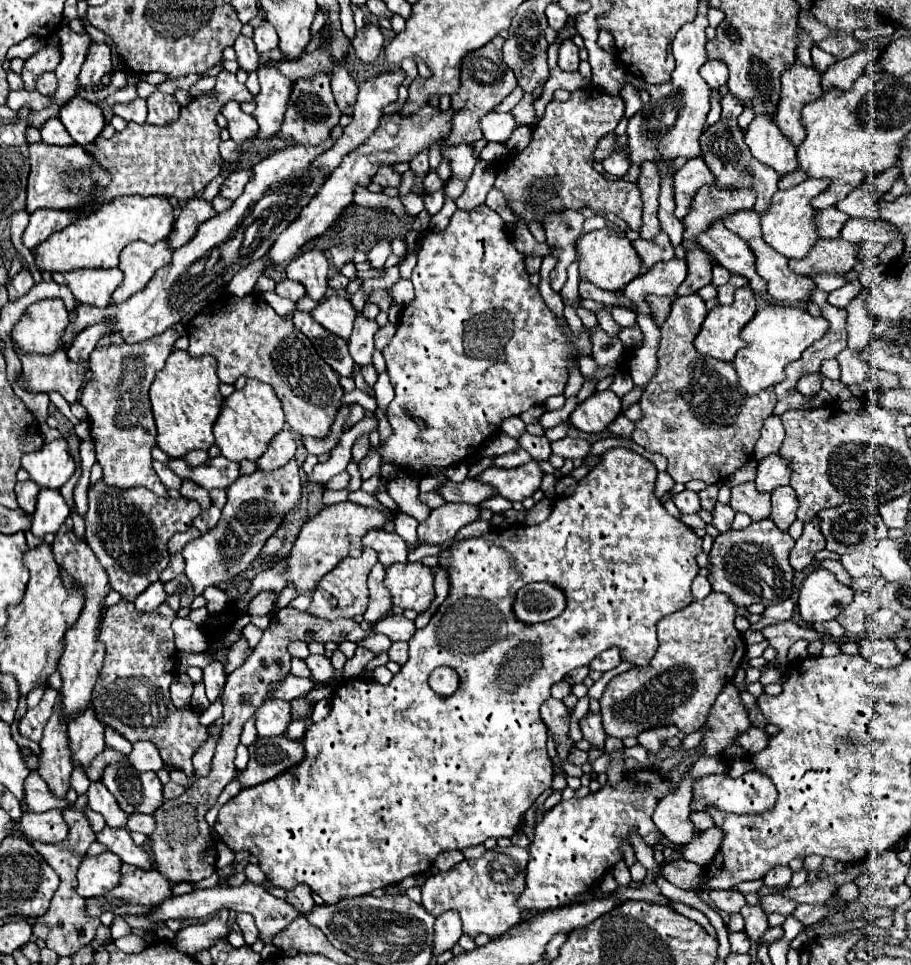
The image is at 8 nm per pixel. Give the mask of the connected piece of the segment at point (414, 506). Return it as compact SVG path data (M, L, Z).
M406 471L398 473L396 479L386 485L388 495L398 503L398 509L412 515L418 521L424 521L430 515L430 507L418 501L418 479L408 477Z

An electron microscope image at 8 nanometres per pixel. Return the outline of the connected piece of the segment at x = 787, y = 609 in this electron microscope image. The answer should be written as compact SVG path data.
M786 599L786 601L782 601L782 603L770 605L770 607L766 607L766 611L764 611L764 615L762 615L762 621L751 624L750 629L760 631L762 627L766 627L766 625L770 625L770 623L780 623L780 621L790 619L792 613L794 613L794 603L792 603L792 599Z

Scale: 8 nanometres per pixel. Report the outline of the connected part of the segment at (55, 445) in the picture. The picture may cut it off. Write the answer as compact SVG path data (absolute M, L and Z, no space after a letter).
M64 439L50 441L40 451L24 455L22 457L22 467L30 473L32 481L36 481L40 487L46 487L46 489L60 489L74 475L74 459L72 459Z

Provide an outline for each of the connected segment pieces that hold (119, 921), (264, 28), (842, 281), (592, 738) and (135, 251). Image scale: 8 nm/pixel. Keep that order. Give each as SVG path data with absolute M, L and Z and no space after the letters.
M116 917L116 919L112 921L112 925L110 925L110 935L112 935L112 939L120 939L120 937L130 935L128 923L126 923L122 917Z
M266 21L264 25L256 27L254 29L254 43L256 43L256 51L258 53L264 53L264 51L272 51L272 49L278 49L278 35L276 35L276 29Z
M814 275L812 277L817 287L827 293L838 289L846 284L846 279L837 275Z
M586 715L586 717L580 721L580 729L582 729L586 741L590 741L598 751L604 751L606 731L604 731L604 725L602 725L600 715Z
M162 239L156 245L148 245L142 241L126 245L120 253L118 265L124 271L124 281L114 291L110 303L122 303L130 295L142 291L142 287L146 287L146 283L152 279L154 271L170 261L172 253L174 249L170 249L166 239Z

